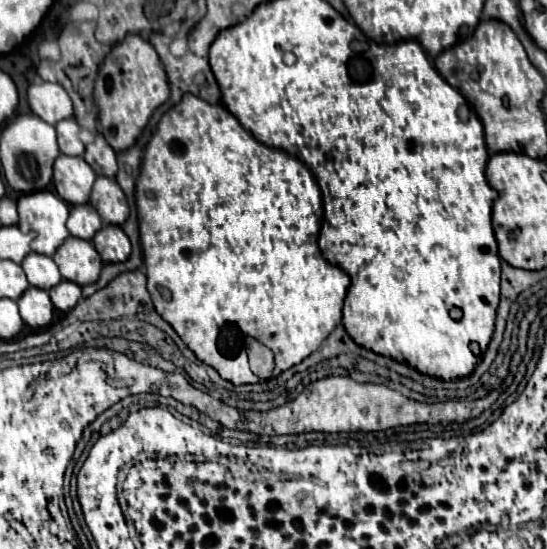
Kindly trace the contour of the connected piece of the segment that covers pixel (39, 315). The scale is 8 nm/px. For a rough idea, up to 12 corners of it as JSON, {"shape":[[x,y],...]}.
{"shape":[[29,287],[17,301],[23,321],[41,329],[53,321],[49,293]]}

